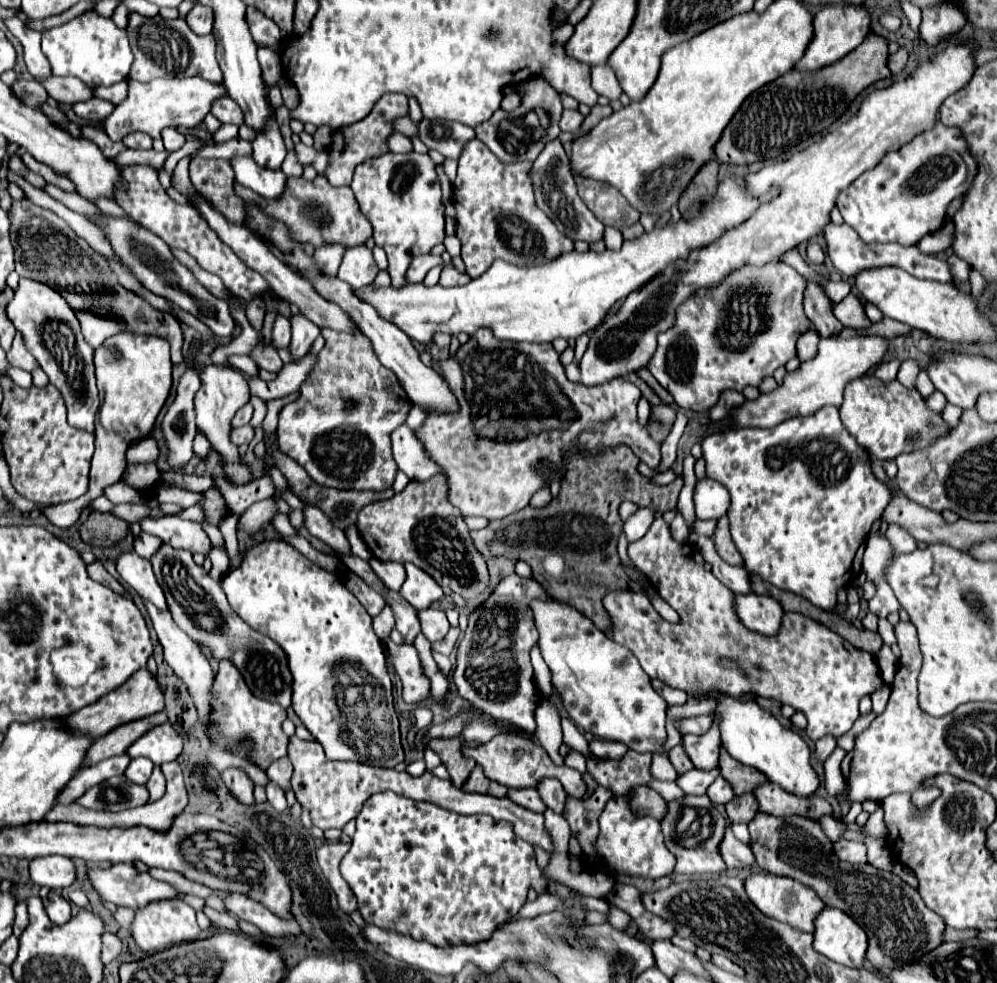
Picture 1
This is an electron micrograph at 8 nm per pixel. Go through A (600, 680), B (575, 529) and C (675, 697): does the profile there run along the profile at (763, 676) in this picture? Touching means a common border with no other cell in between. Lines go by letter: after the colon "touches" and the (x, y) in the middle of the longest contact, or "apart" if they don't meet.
A: touches (630, 652)
B: touches (606, 608)
C: touches (672, 686)

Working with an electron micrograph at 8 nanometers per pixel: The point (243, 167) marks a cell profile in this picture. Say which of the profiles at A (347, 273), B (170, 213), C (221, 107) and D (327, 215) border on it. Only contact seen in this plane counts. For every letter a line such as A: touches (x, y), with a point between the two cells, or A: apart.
A: apart
B: apart
C: apart
D: touches (261, 194)

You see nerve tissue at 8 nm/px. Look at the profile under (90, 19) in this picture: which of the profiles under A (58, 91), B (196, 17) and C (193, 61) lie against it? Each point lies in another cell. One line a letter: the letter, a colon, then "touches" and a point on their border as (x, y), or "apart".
A: touches (77, 77)
B: apart
C: touches (131, 51)

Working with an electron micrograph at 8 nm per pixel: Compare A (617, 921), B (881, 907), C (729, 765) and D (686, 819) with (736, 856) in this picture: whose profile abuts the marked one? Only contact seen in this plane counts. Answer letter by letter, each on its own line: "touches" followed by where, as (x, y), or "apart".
A: apart
B: touches (753, 855)
C: apart
D: touches (720, 851)

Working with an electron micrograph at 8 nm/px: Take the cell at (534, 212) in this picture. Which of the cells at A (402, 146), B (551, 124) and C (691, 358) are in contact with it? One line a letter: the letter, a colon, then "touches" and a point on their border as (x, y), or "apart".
A: apart
B: touches (499, 156)
C: apart

